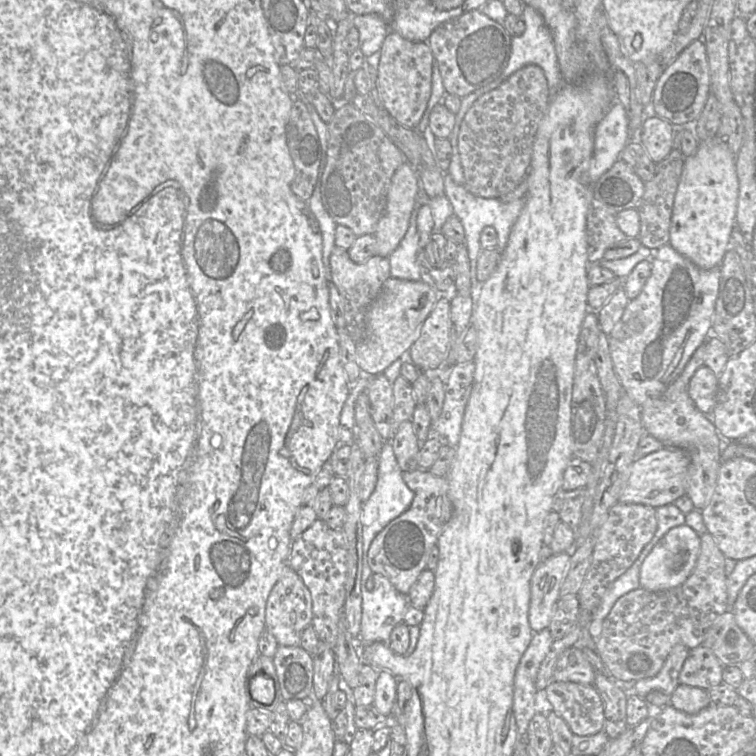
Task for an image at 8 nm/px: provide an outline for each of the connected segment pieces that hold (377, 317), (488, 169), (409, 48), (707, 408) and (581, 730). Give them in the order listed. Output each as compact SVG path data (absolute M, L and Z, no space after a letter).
M388 278L366 313L365 336L356 343L356 362L362 370L361 375L382 374L394 361L408 353L436 302L436 291L422 280Z
M529 64L514 72L499 87L478 98L465 114L458 135L464 187L473 195L500 198L513 191L530 166L533 143L549 105L543 70Z
M390 30L380 51L378 91L384 107L401 125L414 129L422 119L432 92L432 50L427 42L411 41Z
M702 365L691 377L687 392L697 409L704 415L711 415L716 405L718 376Z
M552 681L545 692L546 706L563 718L573 734L591 736L603 730L603 701L593 685Z

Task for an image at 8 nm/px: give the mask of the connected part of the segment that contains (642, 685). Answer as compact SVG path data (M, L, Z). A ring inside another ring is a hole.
M683 644L675 645L665 659L661 670L654 677L635 682L637 695L644 699L649 692L659 690L667 696L671 696L679 685L679 674L689 650Z

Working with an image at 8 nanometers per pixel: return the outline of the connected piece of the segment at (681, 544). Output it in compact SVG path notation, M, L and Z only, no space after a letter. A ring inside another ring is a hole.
M687 524L670 529L653 547L640 568L640 588L658 592L683 584L692 573L700 552L700 537Z

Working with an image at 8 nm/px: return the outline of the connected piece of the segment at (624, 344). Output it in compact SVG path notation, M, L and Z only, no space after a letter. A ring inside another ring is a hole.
M669 244L654 251L649 260L652 264L649 278L639 295L628 302L620 321L608 336L615 373L624 391L640 406L650 397L663 395L696 349L712 335L713 314L720 284L720 267L700 269ZM633 319L640 321L640 332L631 329L629 322Z

